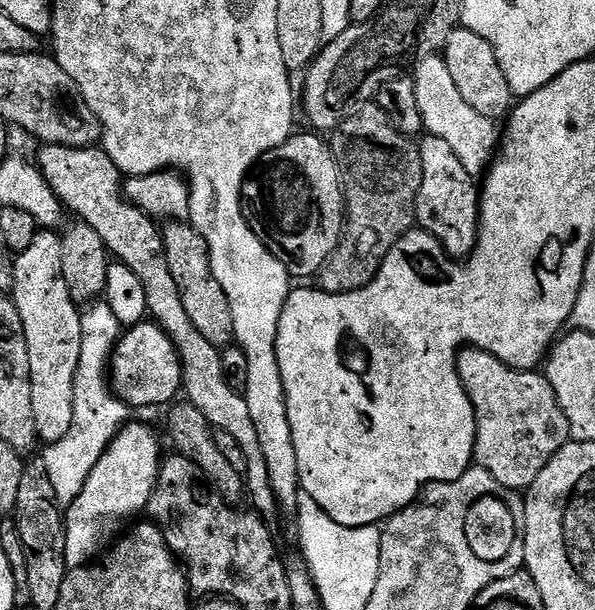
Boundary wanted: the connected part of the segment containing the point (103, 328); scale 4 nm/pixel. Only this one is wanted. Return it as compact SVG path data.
M95 302L82 312L80 362L76 366L76 382L72 386L72 426L68 434L60 438L60 442L49 445L44 453L52 487L56 489L58 503L63 506L69 506L80 490L84 490L84 482L88 482L92 466L100 462L118 431L125 428L131 419L131 409L119 396L114 395L108 379L110 355L114 352L119 335L120 325L109 304Z

